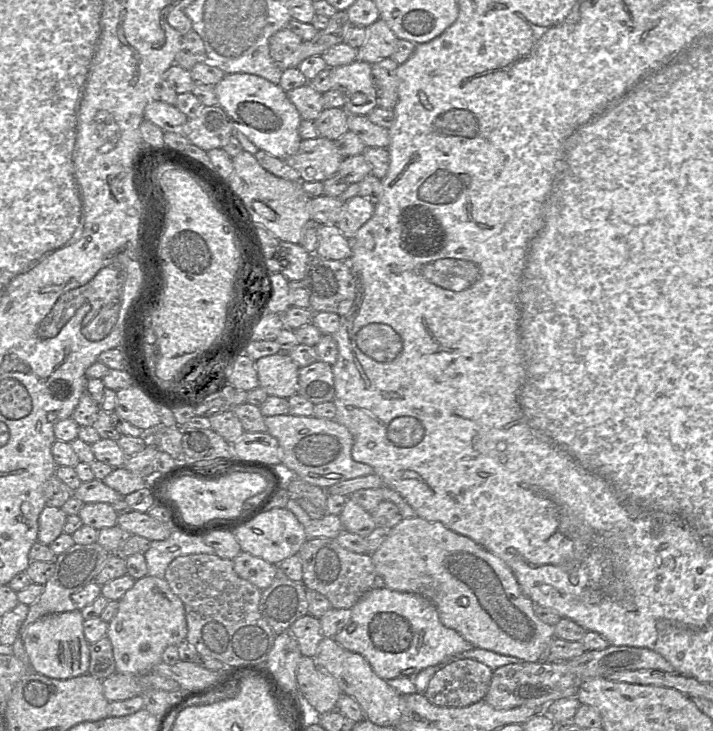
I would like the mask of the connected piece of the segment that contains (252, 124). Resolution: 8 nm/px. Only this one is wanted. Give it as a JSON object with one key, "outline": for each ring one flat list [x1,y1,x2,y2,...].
{"outline":[[226,74,215,85,217,104,229,117,234,132,245,135,259,150,279,159,294,155,301,144,299,126,302,118,279,85,253,74]]}

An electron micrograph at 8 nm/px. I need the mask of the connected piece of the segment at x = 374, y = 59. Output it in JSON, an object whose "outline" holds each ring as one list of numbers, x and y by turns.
{"outline":[[378,19,366,29,366,41,357,49,357,59,373,65,390,58,398,43,394,32,382,19]]}

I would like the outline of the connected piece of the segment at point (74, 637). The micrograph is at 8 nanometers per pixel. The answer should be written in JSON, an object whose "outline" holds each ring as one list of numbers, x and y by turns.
{"outline":[[75,609,46,615,30,624,23,636,30,670,53,679,70,679,87,674,90,652,83,622,81,611]]}

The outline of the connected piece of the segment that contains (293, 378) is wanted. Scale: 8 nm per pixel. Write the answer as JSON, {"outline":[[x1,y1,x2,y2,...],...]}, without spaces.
{"outline":[[279,353,261,357,255,361,259,387,269,396,290,398,298,393,300,367,289,353]]}

